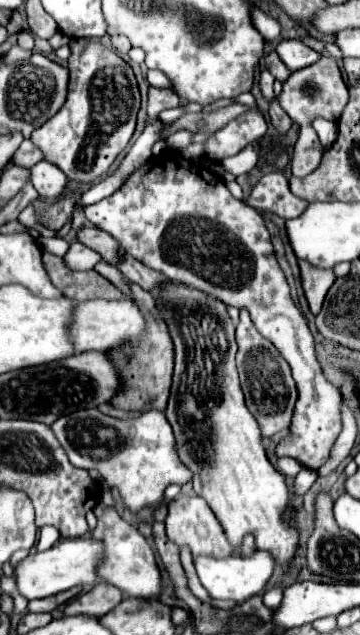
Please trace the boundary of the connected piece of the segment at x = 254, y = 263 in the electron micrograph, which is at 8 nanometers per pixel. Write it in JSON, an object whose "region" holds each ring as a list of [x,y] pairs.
{"region":[[[165,150],[159,156],[151,158],[151,162],[133,172],[115,194],[103,198],[97,204],[87,206],[83,212],[93,226],[115,236],[127,254],[131,254],[151,270],[165,274],[169,280],[197,288],[213,296],[215,300],[221,300],[227,306],[249,310],[257,330],[265,338],[269,338],[279,350],[279,354],[285,356],[285,360],[289,362],[299,390],[299,400],[289,428],[291,432],[279,442],[277,456],[291,456],[299,460],[303,466],[319,470],[327,462],[331,446],[335,444],[341,432],[341,392],[323,376],[323,370],[315,354],[313,334],[289,296],[289,284],[275,260],[269,232],[265,228],[261,214],[255,208],[233,198],[231,192],[225,188],[223,180],[215,172],[193,166],[175,150]]]}

